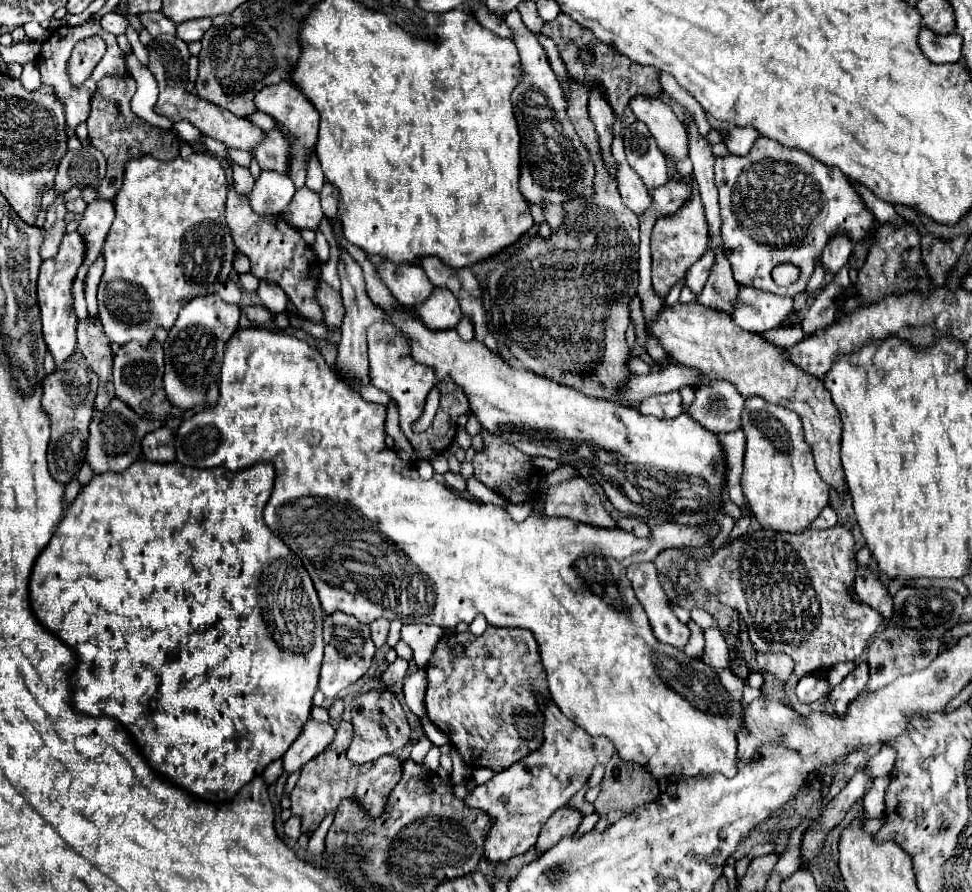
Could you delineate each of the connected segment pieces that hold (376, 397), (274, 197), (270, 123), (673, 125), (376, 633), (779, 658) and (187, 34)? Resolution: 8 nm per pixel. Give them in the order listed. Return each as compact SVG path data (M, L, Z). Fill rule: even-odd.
M369 384L369 388L357 388L357 392L369 402L379 402L379 404L389 402L389 396L385 396L385 392L381 392L379 388L373 388L373 384Z
M261 172L249 196L251 208L257 214L281 214L295 194L293 180L277 172Z
M255 112L255 114L251 114L249 120L251 120L255 126L259 126L263 132L269 132L269 130L279 130L279 132L281 132L279 124L277 124L273 118L269 118L267 114L263 114L263 112Z
M635 96L629 106L637 120L649 126L649 132L669 162L679 162L689 156L685 124L665 102L655 96Z
M375 620L371 624L371 638L377 648L387 642L387 634L389 634L389 620Z
M757 654L757 664L761 670L773 674L781 682L787 682L793 674L793 660L783 654Z
M209 18L181 22L181 24L177 24L177 36L179 36L183 42L201 40L201 36L203 36L203 34L205 34L205 30L209 28L209 24L211 24L211 20L209 20Z

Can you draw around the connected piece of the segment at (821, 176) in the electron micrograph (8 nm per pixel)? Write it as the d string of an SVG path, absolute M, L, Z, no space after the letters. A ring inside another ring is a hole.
M759 138L749 154L729 154L715 162L715 186L721 206L721 236L737 284L751 284L763 292L795 298L805 290L825 244L833 236L849 236L861 242L869 228L877 230L877 218L867 210L853 184L837 172L813 160L807 152L785 148L777 140ZM791 262L801 268L801 278L789 288L773 282L771 270Z

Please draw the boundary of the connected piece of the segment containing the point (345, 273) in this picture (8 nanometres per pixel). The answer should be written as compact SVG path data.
M339 246L339 278L341 278L341 296L343 296L343 306L345 306L345 320L341 326L341 342L339 342L339 356L337 356L337 364L339 364L339 372L347 374L347 382L351 380L361 380L363 384L369 382L367 370L369 370L369 362L367 362L367 338L365 332L369 328L369 324L375 322L389 322L385 320L385 316L381 316L381 308L377 304L371 302L367 290L365 290L365 280L363 280L363 270L361 266L351 258L351 254L341 246Z

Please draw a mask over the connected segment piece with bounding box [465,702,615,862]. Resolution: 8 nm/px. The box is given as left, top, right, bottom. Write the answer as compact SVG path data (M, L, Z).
M549 702L549 704L541 706L541 710L543 710L543 716L545 716L545 740L543 740L543 746L539 750L531 752L529 756L525 756L523 760L519 760L517 764L513 764L511 768L507 768L505 772L495 774L487 784L481 784L475 790L471 790L471 796L465 800L467 806L481 808L485 814L489 814L493 818L493 826L491 826L487 842L485 842L485 860L489 860L489 862L509 860L513 856L525 854L531 846L535 846L539 830L549 820L549 816L557 808L565 806L581 790L581 786L591 776L595 764L609 762L609 758L615 752L613 744L609 744L609 740L605 740L605 736L589 736L583 728L577 728L577 724L573 724L573 720L565 718L559 712L557 704Z

